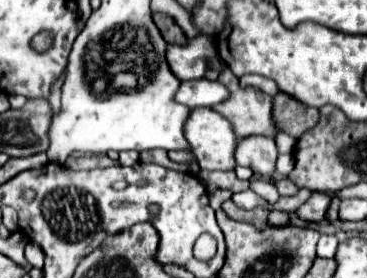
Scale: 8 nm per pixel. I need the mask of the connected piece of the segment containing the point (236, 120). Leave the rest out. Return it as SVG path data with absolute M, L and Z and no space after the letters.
M223 67L217 81L229 87L229 99L213 109L233 123L233 131L239 139L249 135L275 135L269 95L255 91L253 87L241 87L229 67Z

